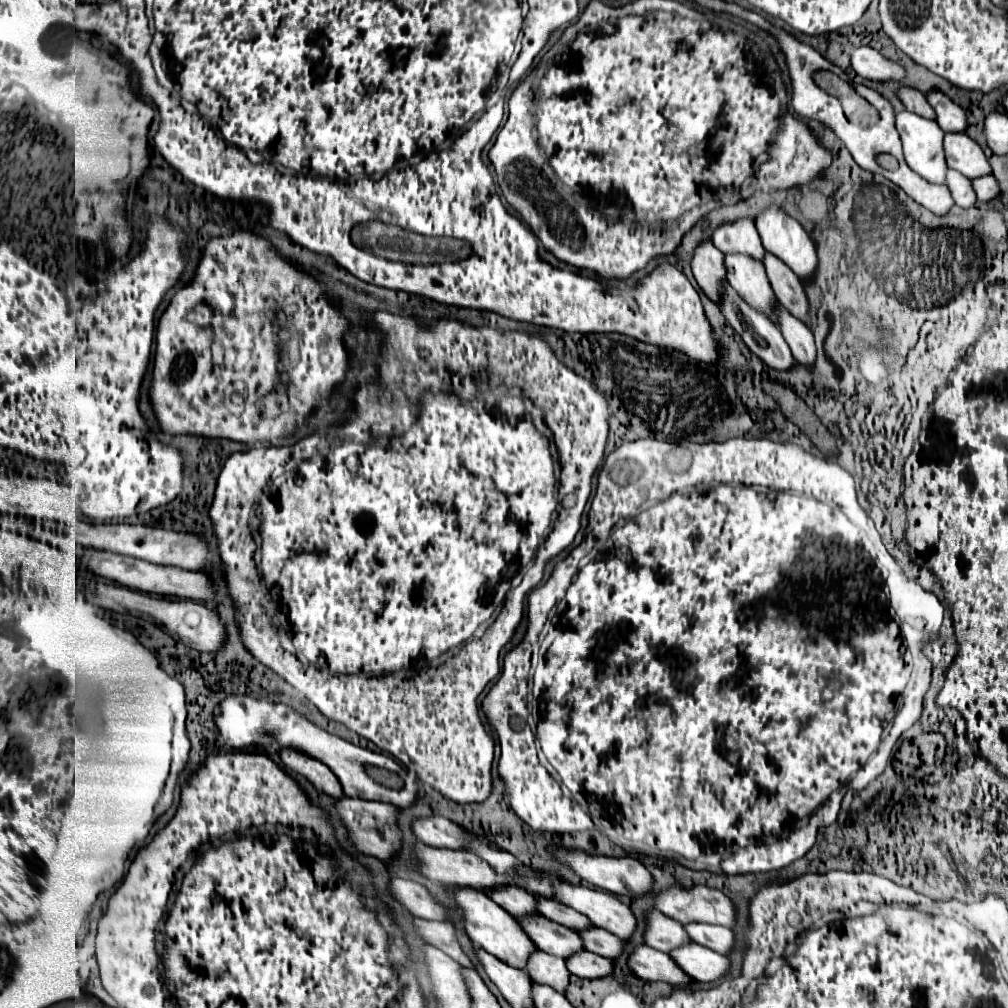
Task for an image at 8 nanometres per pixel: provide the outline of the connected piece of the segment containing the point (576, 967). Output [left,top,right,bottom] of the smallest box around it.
[566,952,614,978]

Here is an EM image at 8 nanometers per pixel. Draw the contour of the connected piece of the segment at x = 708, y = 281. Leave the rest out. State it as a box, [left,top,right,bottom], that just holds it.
[692,242,726,304]

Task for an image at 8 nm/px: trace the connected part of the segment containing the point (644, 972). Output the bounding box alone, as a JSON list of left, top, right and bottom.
[628,946,696,986]

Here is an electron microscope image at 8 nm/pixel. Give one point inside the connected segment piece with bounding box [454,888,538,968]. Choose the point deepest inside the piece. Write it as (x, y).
(491, 927)

